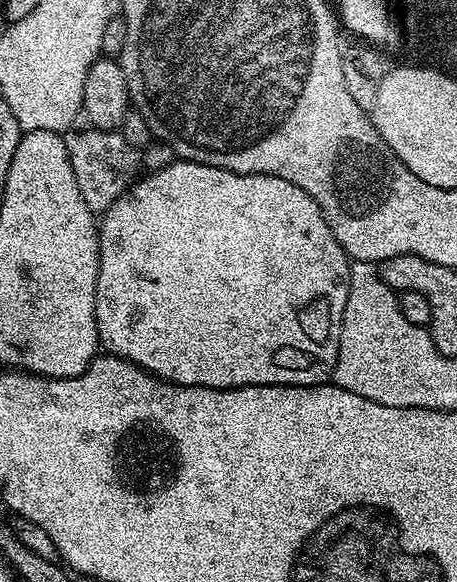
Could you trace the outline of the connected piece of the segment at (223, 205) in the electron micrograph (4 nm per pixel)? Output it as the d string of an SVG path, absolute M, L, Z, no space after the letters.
M176 161L165 169L144 174L142 178L132 183L131 189L126 191L102 216L98 229L99 272L97 273L97 289L95 290L95 320L99 330L99 341L105 348L106 354L116 355L118 359L127 359L154 375L156 379L163 379L166 383L176 383L182 387L216 387L217 389L225 389L226 387L318 387L326 384L334 376L339 342L341 341L341 325L345 313L345 297L349 297L351 263L349 256L341 249L337 237L333 237L333 229L329 229L317 201L313 201L313 197L309 197L309 193L305 193L305 189L297 189L297 185L293 185L289 181L281 181L281 177L273 177L272 175L242 175L204 163Z

